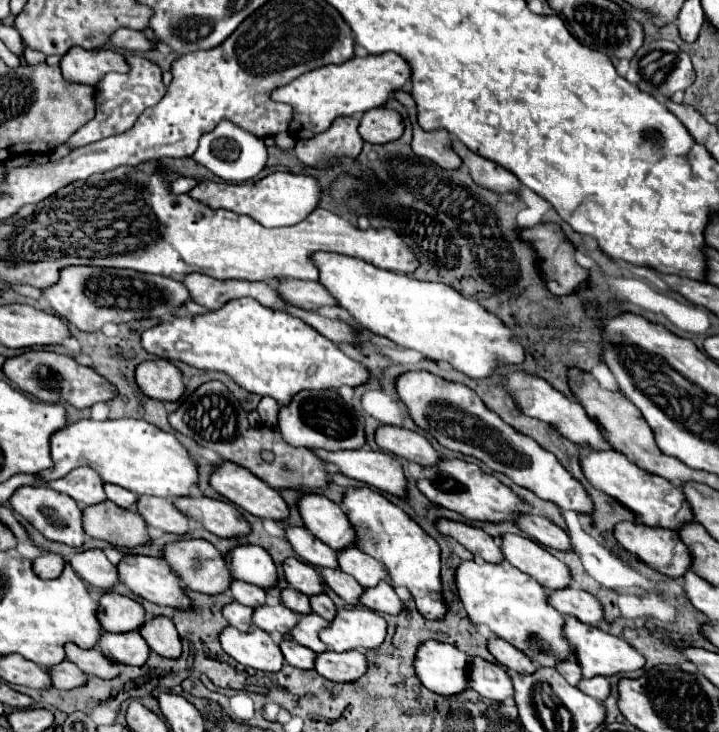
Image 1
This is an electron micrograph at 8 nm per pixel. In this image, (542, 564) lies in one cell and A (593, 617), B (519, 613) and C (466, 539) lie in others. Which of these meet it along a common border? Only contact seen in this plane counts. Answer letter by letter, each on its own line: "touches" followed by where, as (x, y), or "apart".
A: touches (560, 588)
B: touches (527, 574)
C: touches (500, 549)

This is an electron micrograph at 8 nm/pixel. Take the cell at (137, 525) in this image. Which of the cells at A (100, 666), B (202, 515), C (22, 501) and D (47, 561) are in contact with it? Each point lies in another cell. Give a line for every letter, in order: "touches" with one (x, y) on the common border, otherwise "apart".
A: apart
B: apart
C: touches (81, 522)
D: apart

